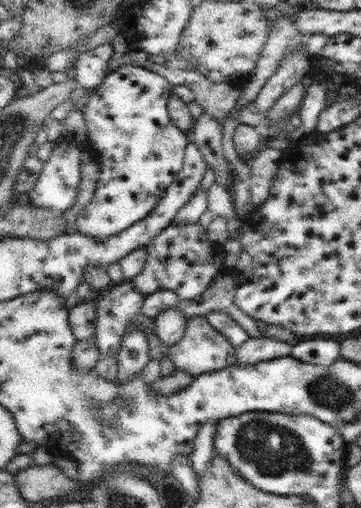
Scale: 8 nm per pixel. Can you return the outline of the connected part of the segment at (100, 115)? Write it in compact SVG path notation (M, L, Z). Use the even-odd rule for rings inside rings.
M121 64L108 72L90 95L83 116L86 121L86 134L89 135L88 145L100 165L100 176L93 199L81 210L74 225L82 234L104 240L115 237L135 222L146 218L182 170L190 133L181 131L168 116L167 102L172 90L173 85L160 74L140 65Z

